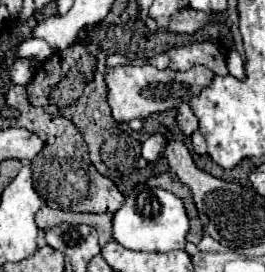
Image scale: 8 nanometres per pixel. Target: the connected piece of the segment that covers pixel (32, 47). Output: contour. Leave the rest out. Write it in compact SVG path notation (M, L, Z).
M30 38L30 40L26 40L24 44L20 44L20 48L16 50L18 52L18 56L22 56L22 58L36 58L36 60L46 60L54 51L50 48L50 46L44 42L44 40L40 40L40 38Z

